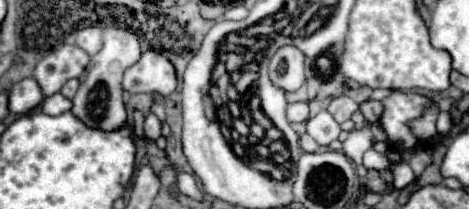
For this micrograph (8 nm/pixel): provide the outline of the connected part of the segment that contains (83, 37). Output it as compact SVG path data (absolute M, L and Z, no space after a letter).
M96 25L80 29L80 33L76 33L76 45L80 49L84 49L88 55L98 53L100 45L102 45L102 29Z

